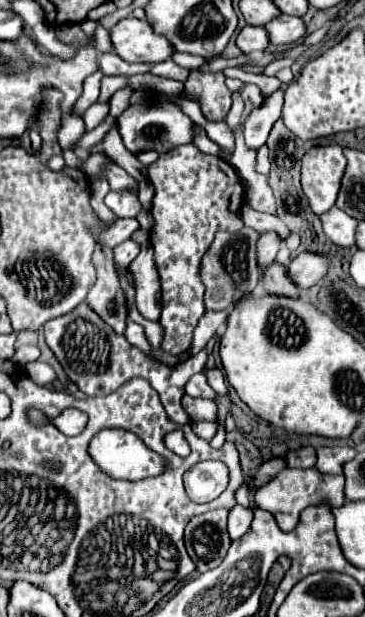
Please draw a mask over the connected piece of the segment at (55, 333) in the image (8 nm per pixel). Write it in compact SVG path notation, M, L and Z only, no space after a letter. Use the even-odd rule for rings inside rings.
M87 304L77 306L73 312L49 320L45 326L45 340L47 346L53 350L57 360L61 362L67 378L77 384L77 388L87 396L107 396L115 392L123 382L127 382L133 376L149 378L151 386L159 392L161 403L165 406L167 416L177 424L183 426L190 422L189 416L181 406L181 398L185 394L187 380L201 372L207 364L207 350L201 350L199 354L191 356L185 362L175 364L173 368L167 364L161 364L153 360L143 350L131 346L125 336L119 336L107 326L93 310L87 308Z

